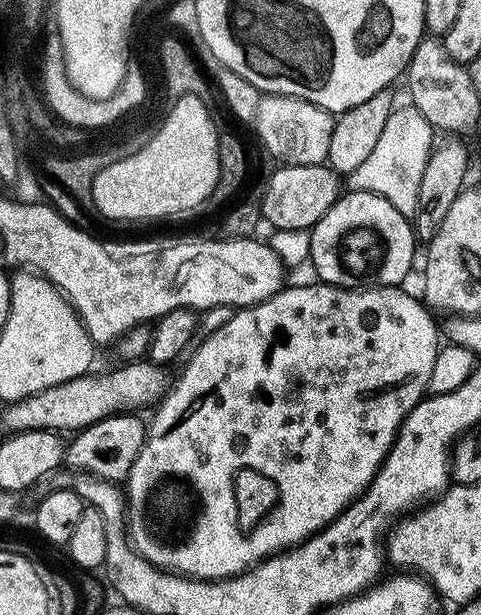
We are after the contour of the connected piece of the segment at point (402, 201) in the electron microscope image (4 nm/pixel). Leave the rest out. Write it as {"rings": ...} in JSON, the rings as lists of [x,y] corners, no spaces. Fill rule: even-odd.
{"rings":[[[405,108],[393,110],[388,123],[384,123],[384,131],[380,131],[380,139],[376,139],[372,155],[368,155],[368,159],[364,159],[364,163],[360,163],[360,167],[349,174],[348,181],[351,181],[354,189],[388,199],[388,203],[392,203],[392,207],[396,207],[400,215],[410,219],[417,209],[420,183],[432,152],[430,140],[436,137],[436,133],[418,109]]]}

